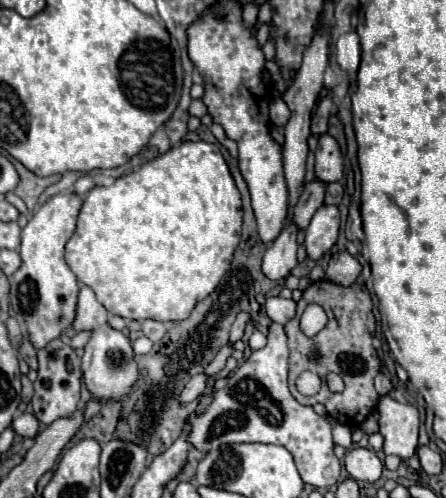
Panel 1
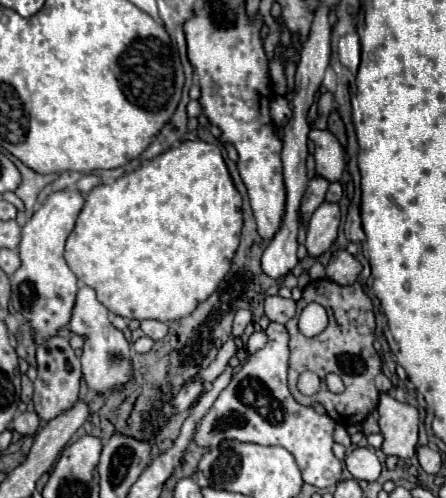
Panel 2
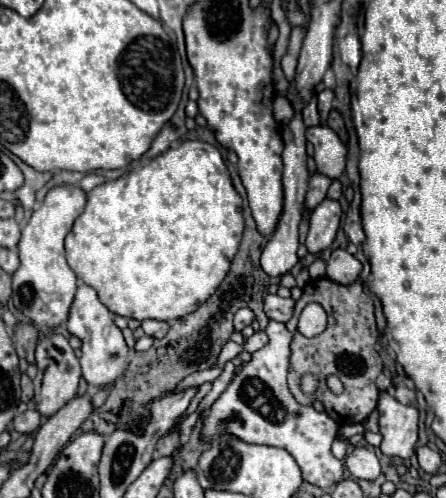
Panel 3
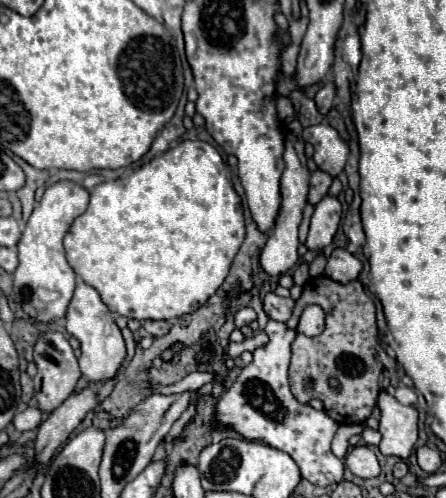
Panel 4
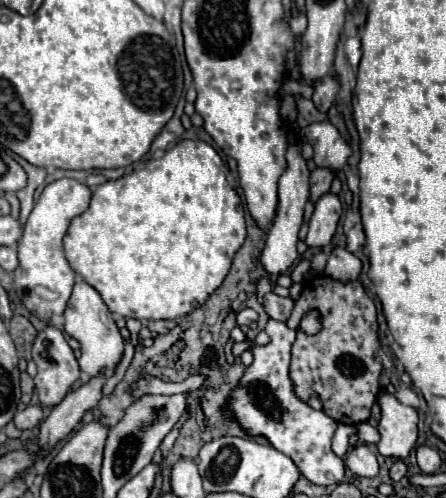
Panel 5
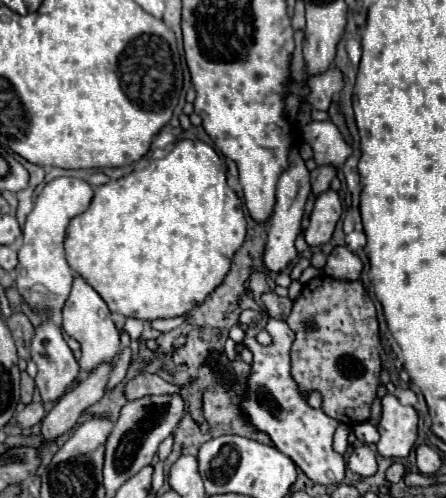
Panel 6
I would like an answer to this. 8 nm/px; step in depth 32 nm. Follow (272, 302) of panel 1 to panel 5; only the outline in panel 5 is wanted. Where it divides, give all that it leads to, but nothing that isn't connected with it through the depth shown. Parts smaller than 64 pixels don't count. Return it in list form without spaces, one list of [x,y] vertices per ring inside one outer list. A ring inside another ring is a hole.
[[[268,292],[264,296],[264,310],[268,312],[270,318],[274,320],[280,320],[280,322],[286,322],[290,312],[294,308],[294,300],[292,298],[280,298],[278,294],[274,292]]]

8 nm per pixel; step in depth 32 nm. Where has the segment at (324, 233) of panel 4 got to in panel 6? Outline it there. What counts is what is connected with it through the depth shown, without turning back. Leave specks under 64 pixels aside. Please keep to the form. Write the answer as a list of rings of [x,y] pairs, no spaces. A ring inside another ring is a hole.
[[[332,188],[322,192],[316,198],[314,210],[310,214],[310,226],[306,230],[308,246],[322,246],[324,242],[328,242],[336,222],[340,220],[340,214],[342,214],[342,204],[338,194]]]

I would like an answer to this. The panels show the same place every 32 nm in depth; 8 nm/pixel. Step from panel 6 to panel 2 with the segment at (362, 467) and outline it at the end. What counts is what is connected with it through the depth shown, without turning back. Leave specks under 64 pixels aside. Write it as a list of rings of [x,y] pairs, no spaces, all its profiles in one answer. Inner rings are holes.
[[[354,448],[346,454],[346,468],[356,480],[368,480],[374,482],[380,476],[380,460],[376,458],[374,450],[368,448]]]

